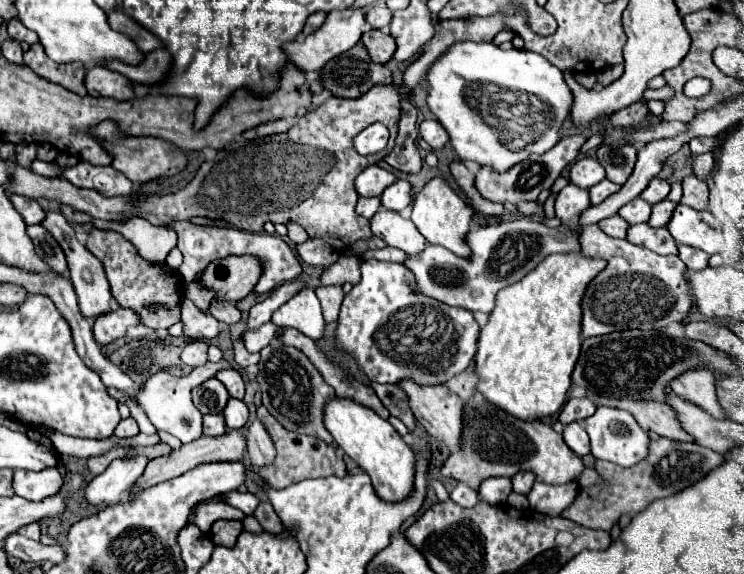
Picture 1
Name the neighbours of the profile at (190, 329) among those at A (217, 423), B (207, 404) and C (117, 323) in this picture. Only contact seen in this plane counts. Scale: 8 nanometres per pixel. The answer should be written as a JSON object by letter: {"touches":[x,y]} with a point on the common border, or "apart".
{"A":"apart","B":"apart","C":"apart"}

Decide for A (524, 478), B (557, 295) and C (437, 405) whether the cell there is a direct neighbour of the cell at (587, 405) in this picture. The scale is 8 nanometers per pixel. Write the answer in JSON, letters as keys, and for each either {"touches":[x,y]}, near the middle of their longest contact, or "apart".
{"A":"apart","B":{"touches":[562,405]},"C":"apart"}

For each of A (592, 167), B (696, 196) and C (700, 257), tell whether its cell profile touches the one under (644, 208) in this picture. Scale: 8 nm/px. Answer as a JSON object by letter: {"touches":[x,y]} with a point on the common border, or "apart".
{"A":"apart","B":"apart","C":"apart"}

